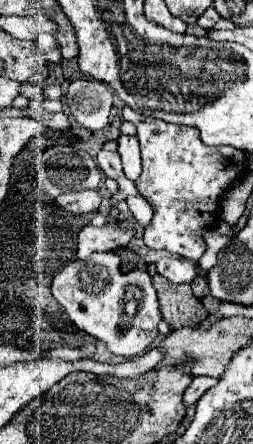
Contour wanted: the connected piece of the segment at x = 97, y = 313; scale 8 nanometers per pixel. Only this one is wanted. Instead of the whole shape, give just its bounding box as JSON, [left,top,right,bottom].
[52,251,162,358]

